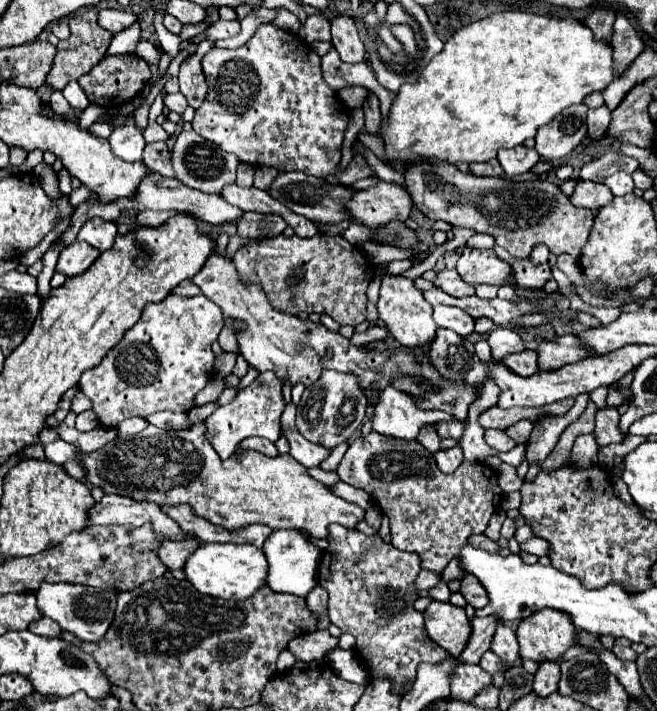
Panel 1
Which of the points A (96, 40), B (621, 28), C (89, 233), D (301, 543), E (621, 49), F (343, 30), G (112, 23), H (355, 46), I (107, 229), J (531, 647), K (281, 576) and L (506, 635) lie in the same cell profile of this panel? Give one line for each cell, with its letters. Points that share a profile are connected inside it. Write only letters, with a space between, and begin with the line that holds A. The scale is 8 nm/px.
A
B E
C I
D K
F H
G
J
L

